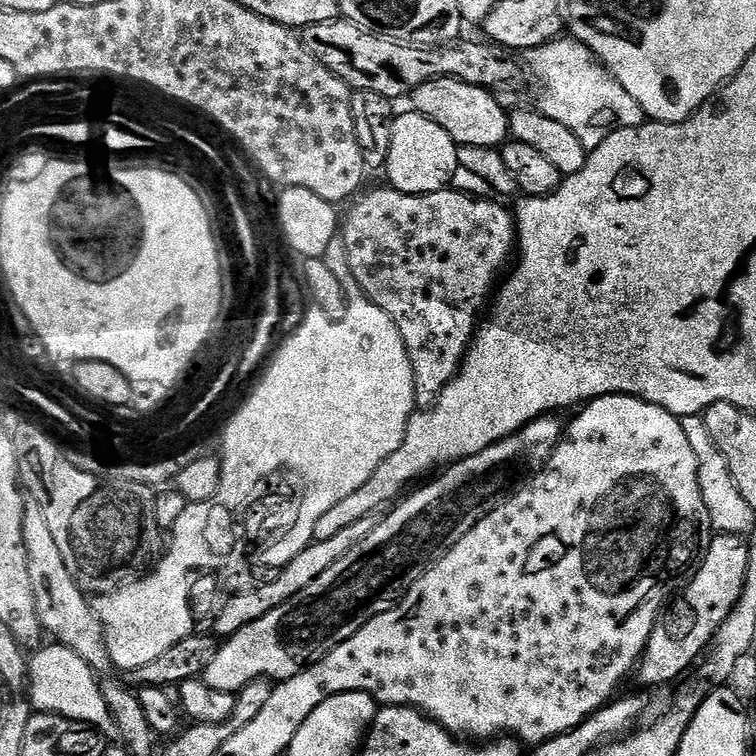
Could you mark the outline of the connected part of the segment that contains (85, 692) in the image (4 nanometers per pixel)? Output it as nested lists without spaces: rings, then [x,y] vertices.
[[[48,642],[31,653],[28,662],[26,696],[37,713],[60,715],[74,722],[93,724],[107,734],[117,731],[116,719],[110,714],[100,689],[98,673],[88,665],[70,646]]]

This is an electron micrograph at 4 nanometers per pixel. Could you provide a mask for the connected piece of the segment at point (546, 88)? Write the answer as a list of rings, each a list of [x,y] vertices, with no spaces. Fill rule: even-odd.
[[[557,38],[542,45],[541,48],[531,49],[531,56],[532,72],[536,75],[537,82],[540,83],[539,112],[546,114],[546,118],[554,118],[554,122],[562,122],[562,126],[572,131],[574,138],[578,138],[578,142],[582,142],[584,148],[598,150],[608,137],[616,135],[618,130],[638,128],[645,123],[646,117],[642,106],[638,106],[638,102],[634,102],[630,94],[626,94],[622,82],[613,78],[611,72],[584,44],[571,38]]]

